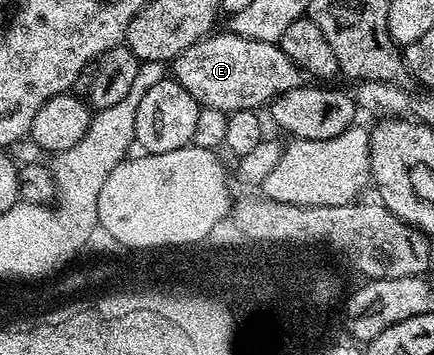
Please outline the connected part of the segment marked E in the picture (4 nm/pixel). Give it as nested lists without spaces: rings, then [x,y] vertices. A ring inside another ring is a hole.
[[[223,31],[207,35],[200,41],[200,91],[197,96],[203,106],[211,105],[214,109],[253,109],[255,111],[269,106],[275,97],[284,91],[292,91],[296,87],[307,84],[308,73],[294,58],[282,50],[281,44],[272,41],[261,41],[252,37],[245,37],[239,33]]]

